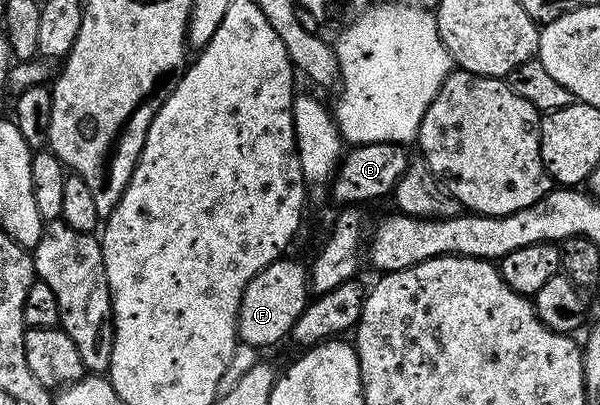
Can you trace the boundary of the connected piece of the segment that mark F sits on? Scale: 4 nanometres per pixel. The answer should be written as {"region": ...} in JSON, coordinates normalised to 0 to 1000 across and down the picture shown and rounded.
{"region":[[[470,632],[460,647],[445,652],[422,689],[405,711],[398,760],[395,763],[395,830],[407,852],[423,859],[435,854],[455,854],[483,832],[492,790],[507,770],[512,748],[517,743],[515,681],[507,654],[500,657],[483,632]]]}

